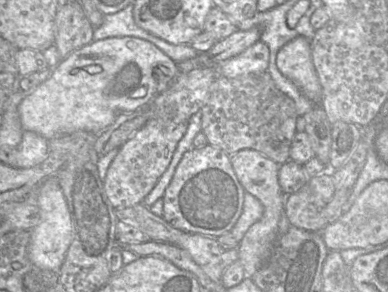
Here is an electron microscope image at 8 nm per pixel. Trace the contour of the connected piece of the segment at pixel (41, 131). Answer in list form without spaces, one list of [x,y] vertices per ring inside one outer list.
[[[112,37],[92,41],[61,59],[52,70],[50,78],[22,99],[18,106],[22,128],[24,131],[33,131],[48,141],[76,131],[99,134],[110,127],[120,115],[134,112],[161,93],[158,80],[154,76],[156,68],[165,76],[173,77],[173,82],[178,76],[177,63],[146,40],[136,37]]]

